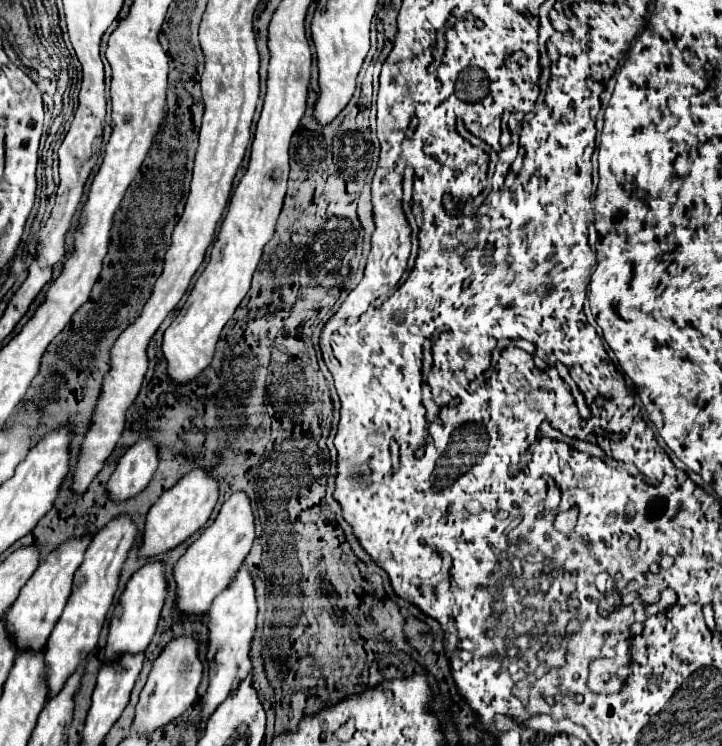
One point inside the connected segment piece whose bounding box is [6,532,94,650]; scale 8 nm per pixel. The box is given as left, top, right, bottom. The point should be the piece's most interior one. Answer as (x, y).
(31, 618)

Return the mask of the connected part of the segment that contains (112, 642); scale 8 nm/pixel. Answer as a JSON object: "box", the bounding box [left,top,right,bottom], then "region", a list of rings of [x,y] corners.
{"box":[106,560,168,660],"region":[[[162,560],[148,562],[132,574],[132,578],[126,584],[126,590],[120,596],[120,602],[114,608],[112,620],[110,620],[110,632],[108,632],[108,642],[106,642],[106,660],[112,658],[112,654],[146,650],[146,646],[150,644],[150,640],[156,632],[166,596],[168,596],[168,580],[166,580],[166,564]]]}

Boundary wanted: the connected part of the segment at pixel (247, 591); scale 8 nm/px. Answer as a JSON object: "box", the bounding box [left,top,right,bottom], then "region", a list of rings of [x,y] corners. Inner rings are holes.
{"box":[202,562,256,728],"region":[[[242,562],[240,570],[236,570],[232,582],[228,588],[216,596],[208,610],[210,622],[208,622],[208,660],[210,660],[210,686],[208,694],[204,698],[204,710],[202,710],[202,728],[208,716],[218,708],[220,702],[226,700],[226,696],[238,686],[238,682],[250,672],[252,658],[250,658],[250,646],[252,638],[256,634],[256,588],[254,578],[250,574],[250,568],[246,562]]]}

